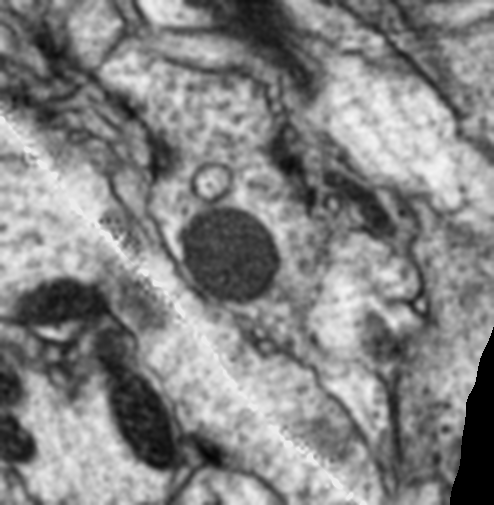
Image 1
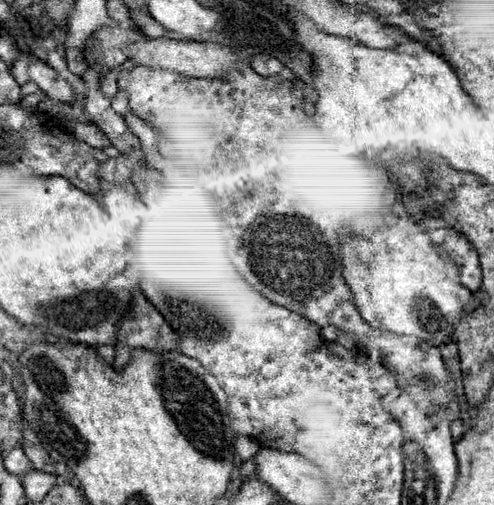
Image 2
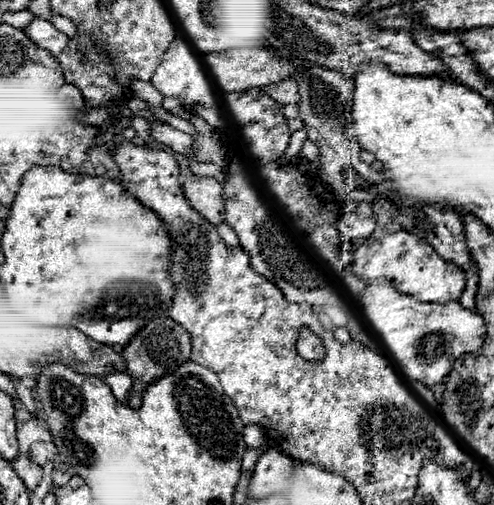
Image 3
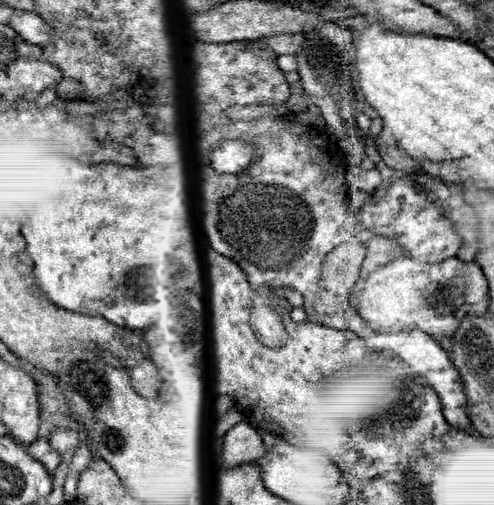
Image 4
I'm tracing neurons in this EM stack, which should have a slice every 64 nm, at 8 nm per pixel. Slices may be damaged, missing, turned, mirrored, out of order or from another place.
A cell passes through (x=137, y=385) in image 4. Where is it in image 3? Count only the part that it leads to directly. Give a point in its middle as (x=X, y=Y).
(x=121, y=384)

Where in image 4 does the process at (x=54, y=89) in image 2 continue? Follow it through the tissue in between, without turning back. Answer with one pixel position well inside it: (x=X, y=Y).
(x=26, y=23)

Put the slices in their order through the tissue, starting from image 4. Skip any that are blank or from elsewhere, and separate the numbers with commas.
4, 3, 1, 2

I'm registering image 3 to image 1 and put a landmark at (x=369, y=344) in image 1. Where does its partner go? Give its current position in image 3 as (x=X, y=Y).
(x=411, y=348)

